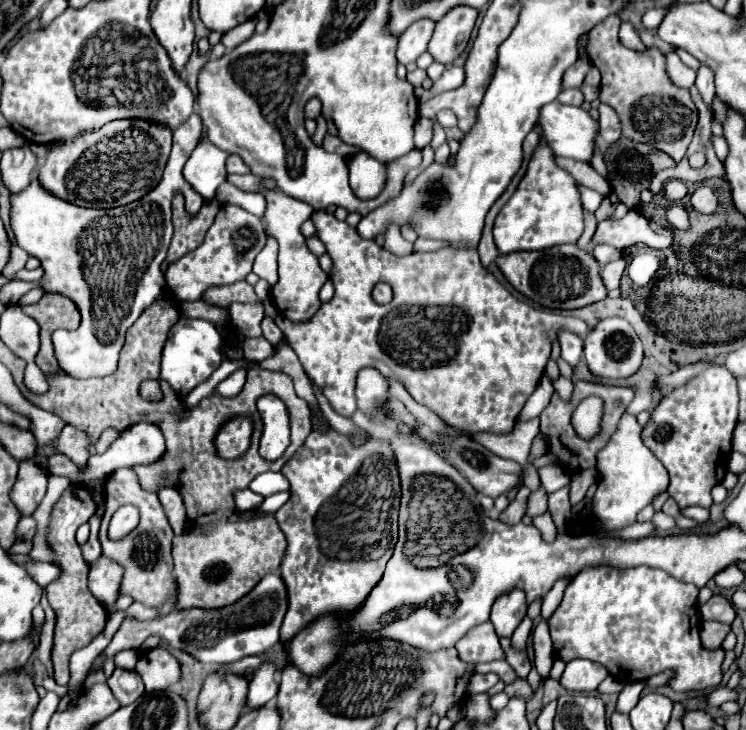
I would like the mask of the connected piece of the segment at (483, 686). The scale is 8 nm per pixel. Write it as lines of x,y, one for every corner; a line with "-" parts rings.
476,673
470,677
470,683
468,683
468,695
476,695
476,693
484,693
488,691
490,687
494,687
498,681
498,675
496,673

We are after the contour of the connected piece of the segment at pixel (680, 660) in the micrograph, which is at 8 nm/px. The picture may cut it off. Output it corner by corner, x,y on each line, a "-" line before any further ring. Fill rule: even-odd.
652,567
636,569
584,569
566,587
564,599
548,621
554,653
564,663
572,659
590,659
602,663
610,675
622,683
646,681
664,671
674,671
668,687
674,691
716,689
722,681
722,649
706,649
700,639
702,617
698,613
698,587
676,581
666,571

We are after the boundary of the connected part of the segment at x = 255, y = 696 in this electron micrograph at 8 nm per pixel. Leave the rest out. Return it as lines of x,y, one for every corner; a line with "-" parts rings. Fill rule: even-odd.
264,665
264,669
258,669
248,685
248,695
246,695
246,709
260,709
268,703
274,703
276,699
276,669
272,665

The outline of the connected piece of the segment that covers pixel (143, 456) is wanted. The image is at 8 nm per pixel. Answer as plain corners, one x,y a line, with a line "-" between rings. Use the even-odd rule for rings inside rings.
138,423
134,427
128,427
120,439
116,439
106,453
102,455
92,455
92,459
88,459
86,463
86,469
82,473
78,473
78,467
68,461
68,457
64,455
52,455
48,459
50,463
50,473
56,473
56,475
66,475
72,479
72,483
82,483
82,485
88,485
90,481
104,481
110,473
114,473
116,469
120,467
132,467
132,465
150,464
158,460
165,452
165,439
160,433
160,429
156,425
150,425
150,423

